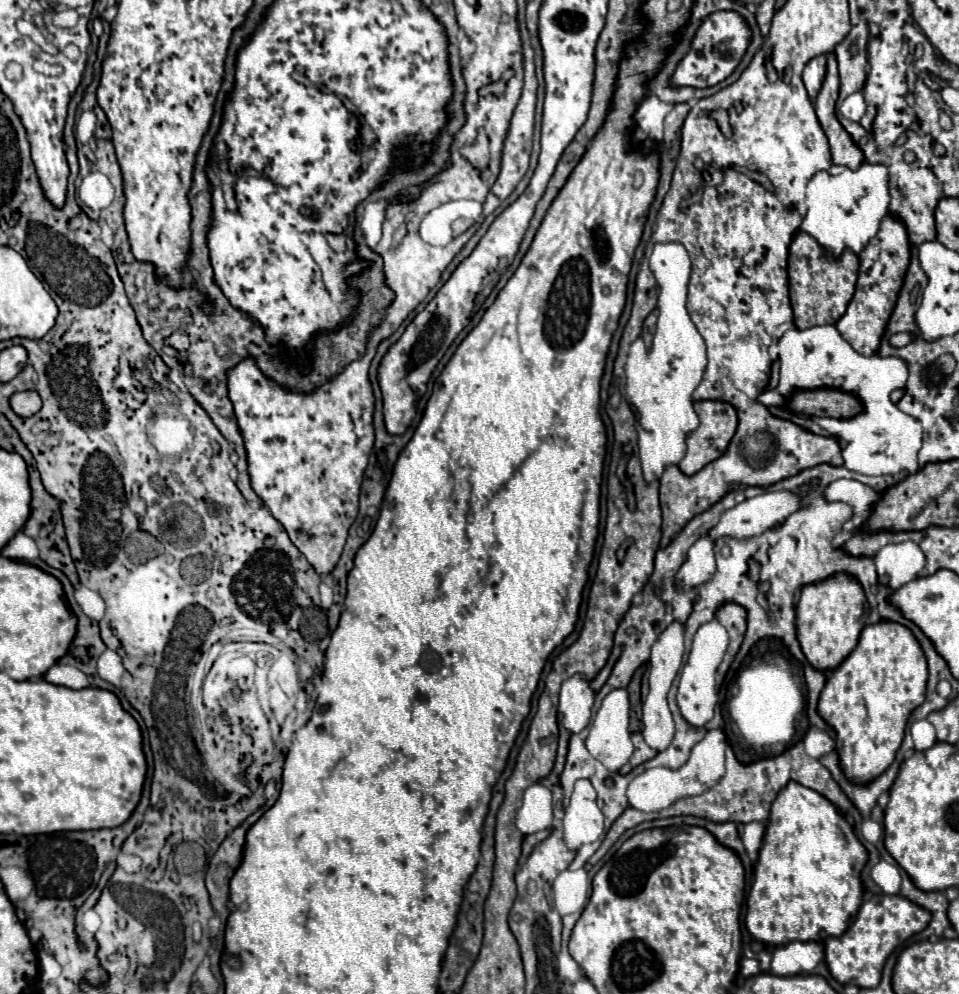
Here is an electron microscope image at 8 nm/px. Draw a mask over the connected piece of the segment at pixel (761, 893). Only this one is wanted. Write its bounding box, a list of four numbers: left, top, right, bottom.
[746,780,868,946]

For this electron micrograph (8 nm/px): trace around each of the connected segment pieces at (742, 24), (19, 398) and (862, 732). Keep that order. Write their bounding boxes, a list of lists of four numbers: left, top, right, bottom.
[[672,10,752,88],[10,390,42,418],[818,620,926,780]]

